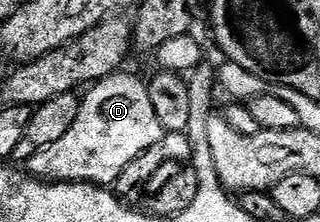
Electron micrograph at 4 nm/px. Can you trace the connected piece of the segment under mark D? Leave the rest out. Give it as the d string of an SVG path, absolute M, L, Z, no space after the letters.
M113 74L94 84L86 92L88 95L82 96L73 129L69 129L61 141L27 160L26 170L34 178L52 183L115 185L129 161L137 161L145 149L163 139L165 132L153 109L153 101L149 101L147 83L135 75L123 74Z

